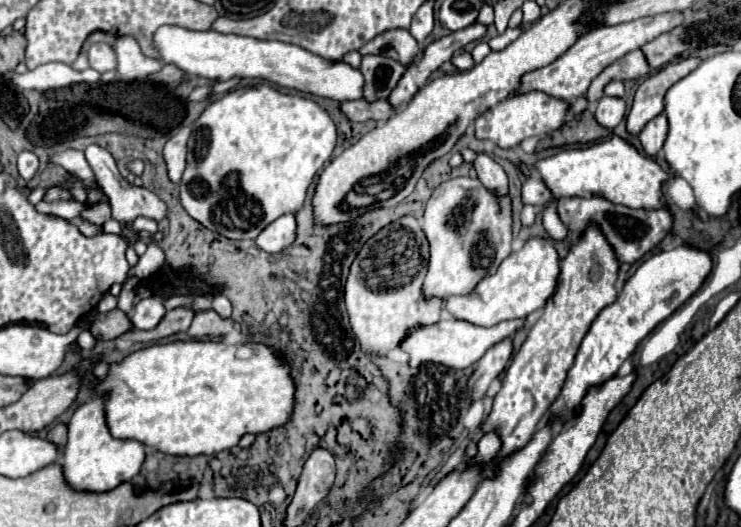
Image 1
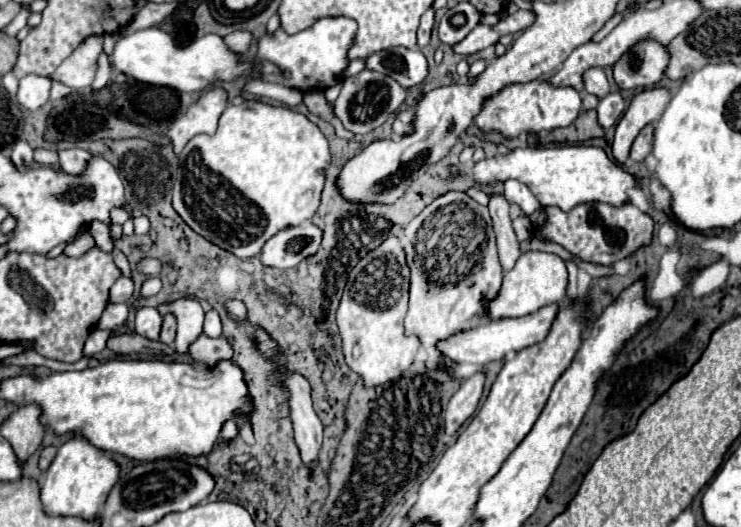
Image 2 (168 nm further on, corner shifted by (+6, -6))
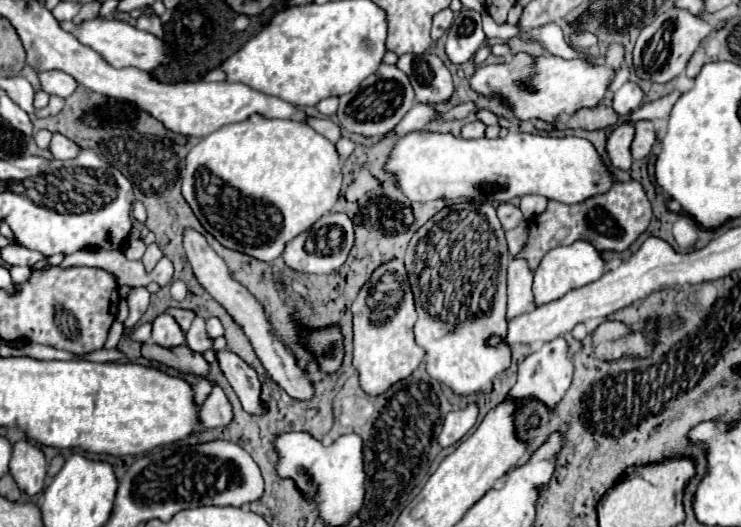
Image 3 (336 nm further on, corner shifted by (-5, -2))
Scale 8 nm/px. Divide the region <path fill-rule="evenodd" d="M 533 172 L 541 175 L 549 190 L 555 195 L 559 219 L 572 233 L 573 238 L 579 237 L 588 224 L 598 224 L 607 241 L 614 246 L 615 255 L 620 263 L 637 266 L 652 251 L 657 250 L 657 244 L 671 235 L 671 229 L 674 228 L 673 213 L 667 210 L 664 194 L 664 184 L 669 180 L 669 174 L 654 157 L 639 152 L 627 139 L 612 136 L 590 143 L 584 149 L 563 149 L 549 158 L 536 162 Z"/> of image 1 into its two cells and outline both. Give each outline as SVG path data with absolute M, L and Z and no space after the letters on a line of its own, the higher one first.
M619 136L590 143L584 149L563 149L549 158L536 162L533 172L541 175L549 190L555 195L555 199L571 196L579 196L580 198L601 196L614 204L629 206L629 208L659 210L666 207L664 184L669 180L669 174L654 160L654 157L639 152L637 147Z
M601 196L558 198L556 199L556 210L559 219L572 233L573 238L579 237L588 224L598 224L605 237L607 237L607 241L614 246L615 255L619 258L620 263L625 262L634 267L648 257L652 251L656 251L657 244L671 235L671 229L674 228L673 213L667 210L667 207L659 210L629 208L629 206L614 204Z

